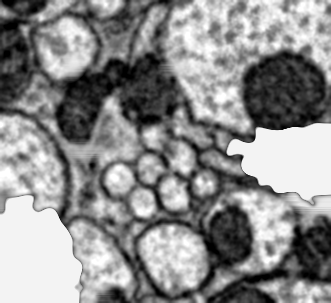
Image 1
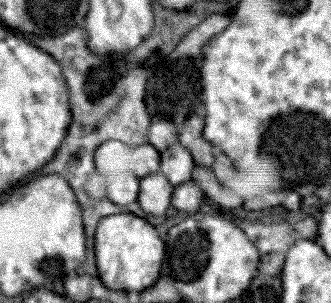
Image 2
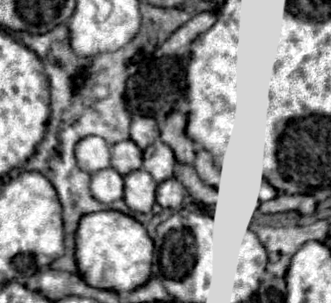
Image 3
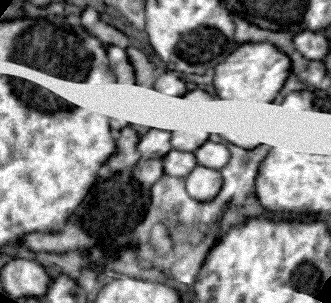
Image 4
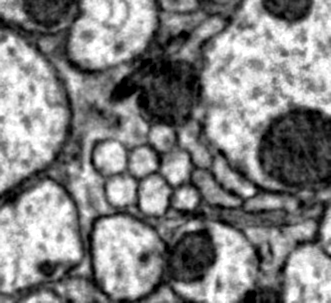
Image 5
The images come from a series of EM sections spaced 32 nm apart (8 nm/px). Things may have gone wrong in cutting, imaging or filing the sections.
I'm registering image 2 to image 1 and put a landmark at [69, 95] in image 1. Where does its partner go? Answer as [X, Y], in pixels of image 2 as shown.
[102, 59]

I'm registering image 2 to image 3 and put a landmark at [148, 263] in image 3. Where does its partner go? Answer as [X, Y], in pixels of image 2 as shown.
[158, 265]

